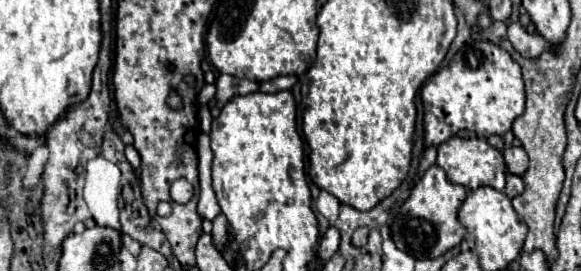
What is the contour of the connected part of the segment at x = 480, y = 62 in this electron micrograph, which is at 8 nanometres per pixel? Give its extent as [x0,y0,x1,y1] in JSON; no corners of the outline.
[424,40,524,146]

